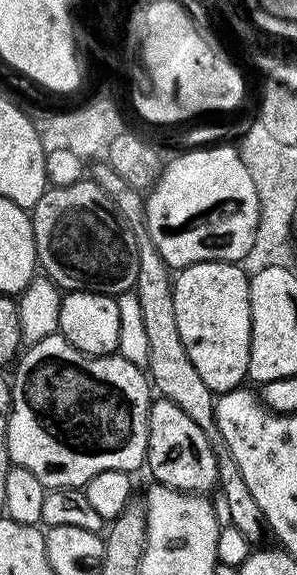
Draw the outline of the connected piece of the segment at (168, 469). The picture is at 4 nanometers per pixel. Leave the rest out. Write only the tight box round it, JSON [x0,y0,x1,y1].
[145,397,219,493]

